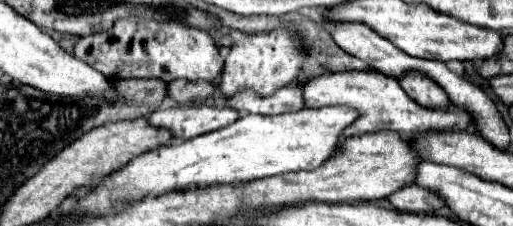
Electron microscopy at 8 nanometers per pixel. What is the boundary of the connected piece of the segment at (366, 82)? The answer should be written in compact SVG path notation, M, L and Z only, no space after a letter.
M343 71L343 73L325 73L319 77L311 77L303 85L303 97L307 107L327 107L327 105L347 105L359 111L359 119L345 129L343 137L365 135L373 131L397 131L407 139L429 133L429 131L453 131L453 129L469 129L473 127L471 115L449 103L445 109L429 109L417 105L399 85L395 77L383 75L379 71Z

